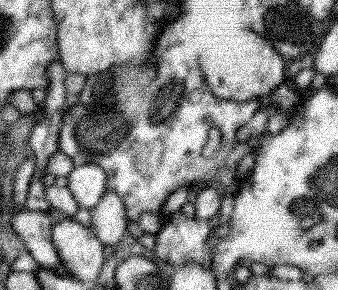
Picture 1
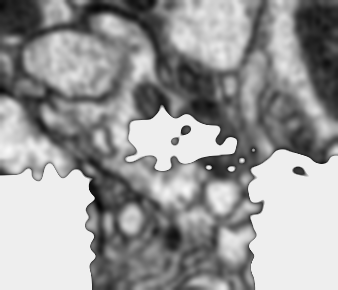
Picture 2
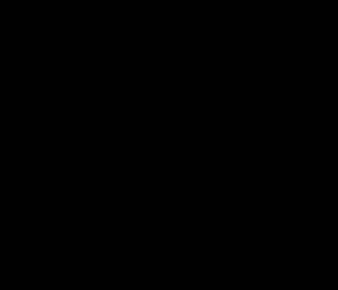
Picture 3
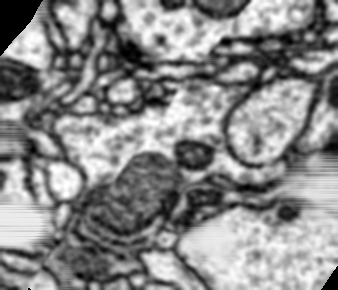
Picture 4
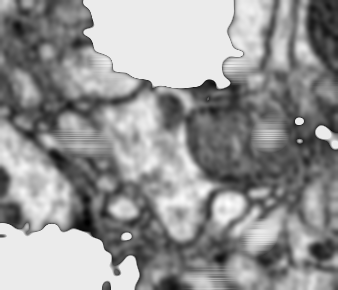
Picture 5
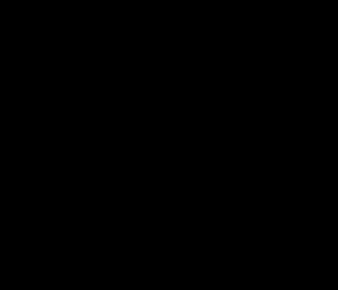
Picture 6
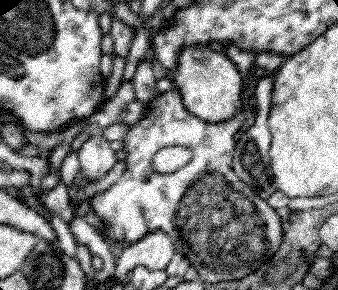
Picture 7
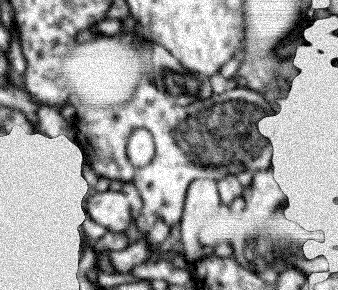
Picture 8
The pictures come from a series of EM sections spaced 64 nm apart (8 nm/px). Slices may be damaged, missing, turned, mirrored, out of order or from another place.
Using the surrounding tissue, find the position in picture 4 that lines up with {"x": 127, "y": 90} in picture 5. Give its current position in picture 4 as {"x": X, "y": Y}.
{"x": 231, "y": 129}

